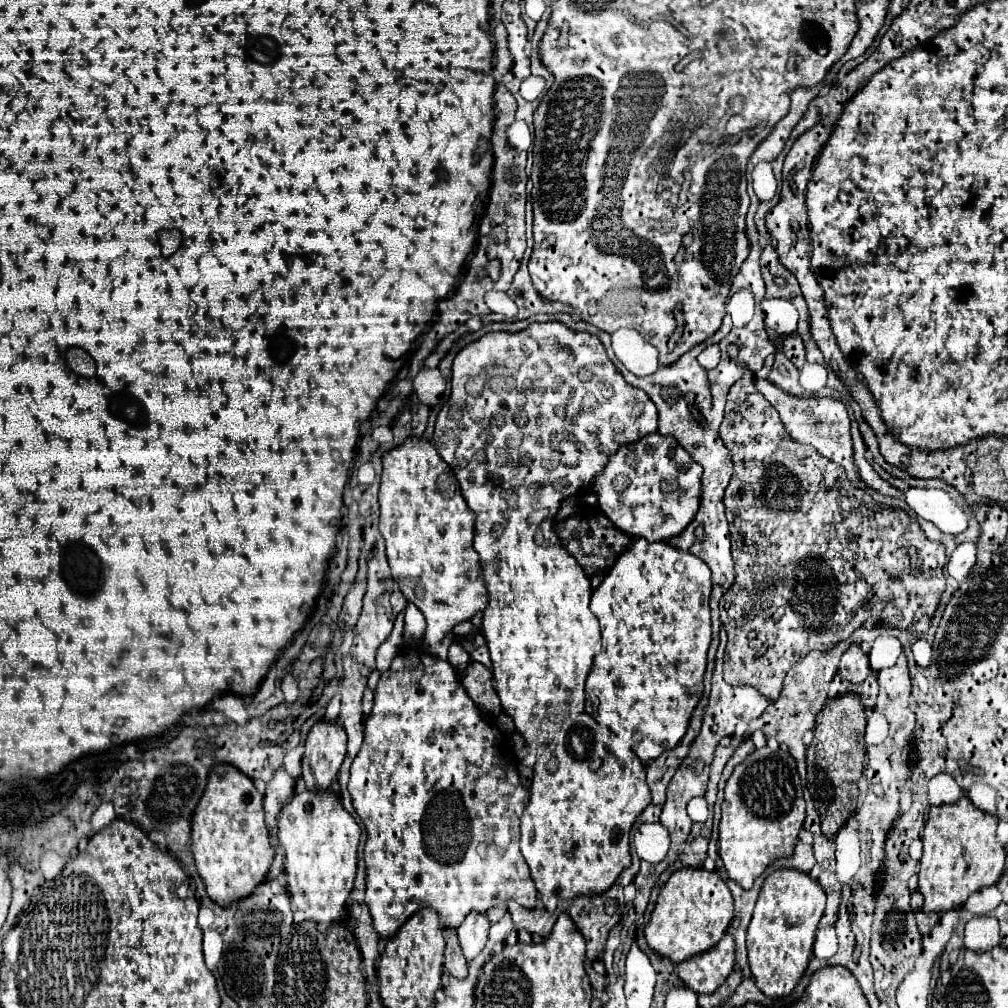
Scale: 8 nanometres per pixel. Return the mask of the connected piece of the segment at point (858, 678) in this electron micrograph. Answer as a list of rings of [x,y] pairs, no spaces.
[[[851,644],[845,650],[845,654],[841,656],[839,674],[841,674],[841,678],[847,678],[849,682],[855,682],[855,684],[863,682],[871,674],[869,658],[859,644]]]

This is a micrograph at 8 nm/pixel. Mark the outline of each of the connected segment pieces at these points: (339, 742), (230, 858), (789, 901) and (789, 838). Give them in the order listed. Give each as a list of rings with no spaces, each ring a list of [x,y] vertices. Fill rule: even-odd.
[[[319,720],[309,730],[303,754],[303,778],[309,790],[329,788],[345,758],[347,736],[337,722]]]
[[[213,764],[207,776],[205,792],[191,820],[193,858],[205,882],[207,894],[219,906],[249,896],[265,880],[273,862],[273,848],[263,820],[263,796],[253,780],[233,764]]]
[[[779,868],[761,886],[751,924],[747,928],[747,952],[751,974],[759,990],[771,998],[787,996],[803,976],[813,954],[815,930],[825,910],[825,892],[819,880],[795,868]]]
[[[769,746],[755,748],[731,774],[725,786],[725,802],[723,816],[719,824],[719,856],[725,864],[725,870],[731,880],[735,880],[741,888],[751,888],[755,878],[781,856],[791,856],[793,846],[797,842],[797,834],[805,822],[805,798],[801,780],[797,774],[795,760],[789,752],[769,750]]]

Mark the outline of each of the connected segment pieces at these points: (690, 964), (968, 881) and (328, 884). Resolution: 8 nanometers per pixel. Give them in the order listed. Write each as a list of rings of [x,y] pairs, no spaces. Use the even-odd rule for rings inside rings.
[[[727,932],[711,950],[677,964],[679,978],[697,994],[711,994],[725,982],[735,966],[735,942]]]
[[[967,796],[957,804],[931,806],[923,832],[923,858],[919,870],[919,890],[925,896],[923,912],[947,912],[965,904],[969,894],[997,884],[1005,866],[1005,850],[995,840],[997,816],[981,812]]]
[[[297,784],[293,796],[281,808],[279,848],[285,852],[287,890],[299,910],[299,918],[317,922],[321,932],[329,924],[345,920],[343,908],[357,872],[359,838],[359,824],[331,790],[309,792],[303,784]]]

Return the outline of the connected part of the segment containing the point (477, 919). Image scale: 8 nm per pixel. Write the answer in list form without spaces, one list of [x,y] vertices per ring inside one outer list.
[[[469,912],[469,916],[465,916],[461,926],[457,928],[459,944],[461,944],[467,960],[473,960],[481,952],[481,948],[485,946],[489,926],[491,926],[491,922],[489,922],[487,914]]]

